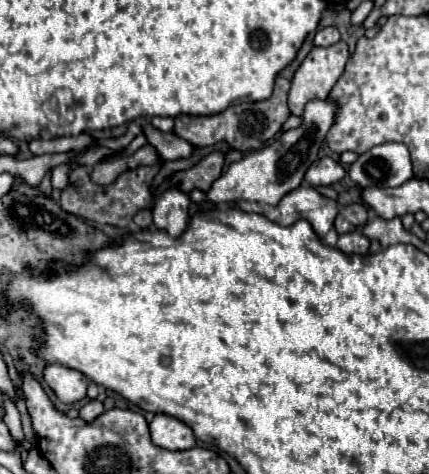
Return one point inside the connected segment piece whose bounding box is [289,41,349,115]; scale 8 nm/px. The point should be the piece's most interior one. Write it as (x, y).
(320, 70)

